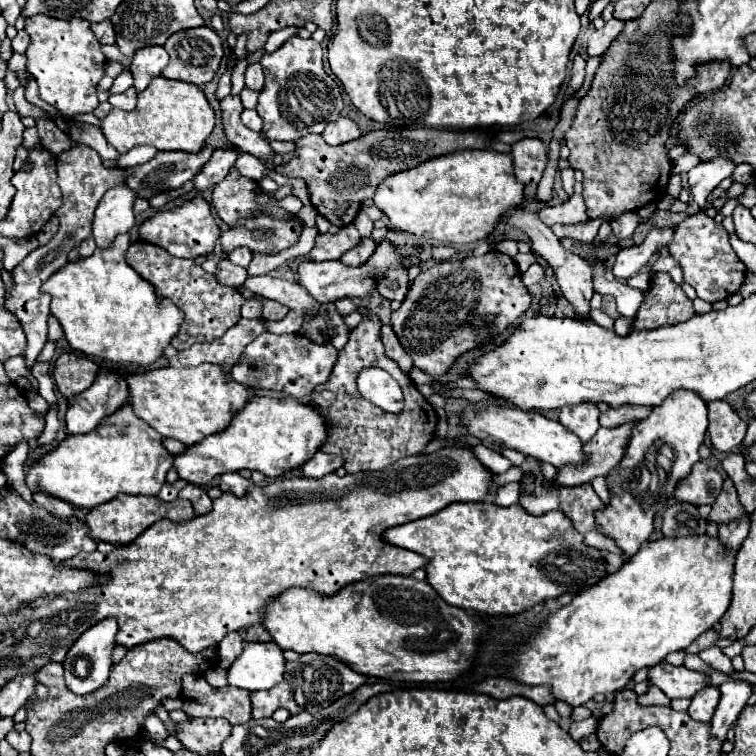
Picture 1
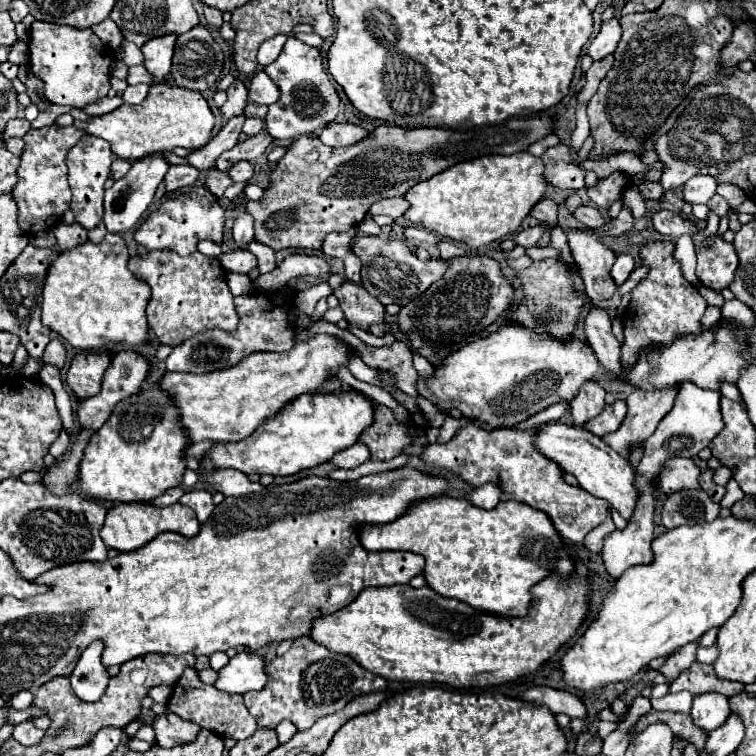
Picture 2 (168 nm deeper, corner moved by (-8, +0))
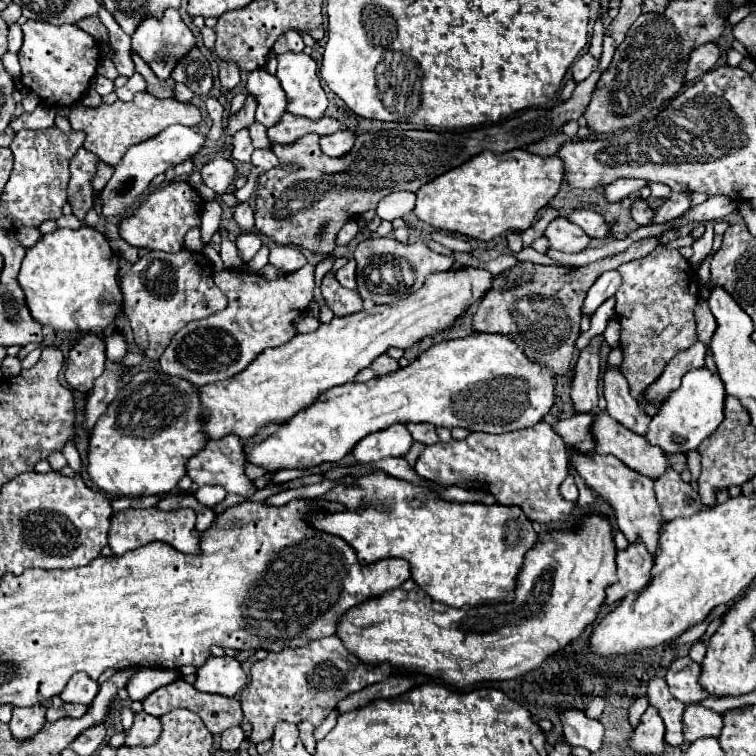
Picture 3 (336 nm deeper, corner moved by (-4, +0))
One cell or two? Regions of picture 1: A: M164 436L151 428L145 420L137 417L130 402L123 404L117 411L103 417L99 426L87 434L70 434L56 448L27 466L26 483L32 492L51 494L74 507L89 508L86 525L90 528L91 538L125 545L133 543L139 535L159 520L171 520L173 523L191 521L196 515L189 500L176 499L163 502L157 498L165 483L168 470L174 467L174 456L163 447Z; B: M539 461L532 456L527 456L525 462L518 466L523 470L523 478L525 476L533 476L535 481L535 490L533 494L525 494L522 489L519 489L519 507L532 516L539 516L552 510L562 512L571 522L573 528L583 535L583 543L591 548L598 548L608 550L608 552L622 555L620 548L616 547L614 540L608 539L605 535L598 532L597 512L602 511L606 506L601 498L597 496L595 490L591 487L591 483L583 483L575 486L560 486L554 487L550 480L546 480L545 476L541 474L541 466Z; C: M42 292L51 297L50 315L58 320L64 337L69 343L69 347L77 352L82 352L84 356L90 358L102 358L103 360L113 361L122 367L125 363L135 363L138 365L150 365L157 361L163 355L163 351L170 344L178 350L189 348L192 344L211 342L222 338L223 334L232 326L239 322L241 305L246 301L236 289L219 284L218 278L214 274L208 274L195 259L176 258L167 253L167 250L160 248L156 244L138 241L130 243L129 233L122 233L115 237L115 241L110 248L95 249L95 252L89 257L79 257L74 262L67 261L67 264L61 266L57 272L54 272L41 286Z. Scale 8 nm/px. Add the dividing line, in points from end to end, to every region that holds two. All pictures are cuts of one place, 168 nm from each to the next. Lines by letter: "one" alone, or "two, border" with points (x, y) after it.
A: two, border (156, 497), (122, 493), (90, 509)
B: one
C: two, border (130, 243), (125, 253), (126, 262), (158, 296), (169, 300), (183, 315), (170, 343)

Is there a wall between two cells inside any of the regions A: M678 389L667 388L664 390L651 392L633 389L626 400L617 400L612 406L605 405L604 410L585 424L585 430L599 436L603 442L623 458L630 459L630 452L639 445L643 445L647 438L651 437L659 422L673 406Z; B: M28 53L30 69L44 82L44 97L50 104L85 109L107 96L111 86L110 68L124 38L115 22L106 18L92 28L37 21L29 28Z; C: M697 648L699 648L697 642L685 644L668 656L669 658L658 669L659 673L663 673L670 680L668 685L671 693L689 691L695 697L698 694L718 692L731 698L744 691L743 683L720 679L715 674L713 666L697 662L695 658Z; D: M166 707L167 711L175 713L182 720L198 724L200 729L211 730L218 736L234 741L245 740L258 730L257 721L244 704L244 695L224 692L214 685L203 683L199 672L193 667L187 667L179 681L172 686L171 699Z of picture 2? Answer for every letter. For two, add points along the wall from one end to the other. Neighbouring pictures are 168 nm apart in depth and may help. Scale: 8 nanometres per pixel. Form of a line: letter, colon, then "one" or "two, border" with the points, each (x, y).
A: two, border (626, 400), (627, 410), (625, 417), (617, 429), (607, 433), (603, 438)
B: two, border (91, 28), (109, 48), (115, 51)
C: two, border (695, 660), (682, 671), (669, 682)
D: one

